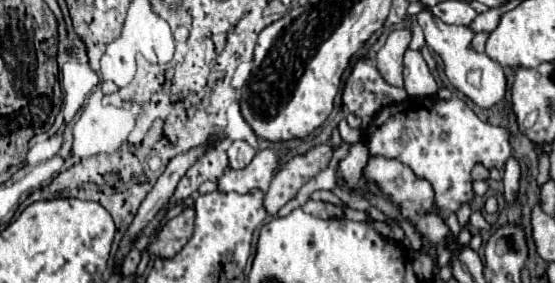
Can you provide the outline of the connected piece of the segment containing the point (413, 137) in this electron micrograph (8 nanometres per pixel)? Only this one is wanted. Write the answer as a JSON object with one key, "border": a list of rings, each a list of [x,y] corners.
{"border":[[[409,97],[399,105],[381,109],[369,127],[363,131],[363,143],[371,157],[383,155],[397,159],[411,167],[419,179],[427,179],[435,191],[437,211],[459,211],[463,203],[471,203],[473,183],[471,169],[483,163],[487,169],[503,169],[511,155],[509,131],[491,123],[483,123],[469,105],[459,99],[435,99],[435,97]]]}

